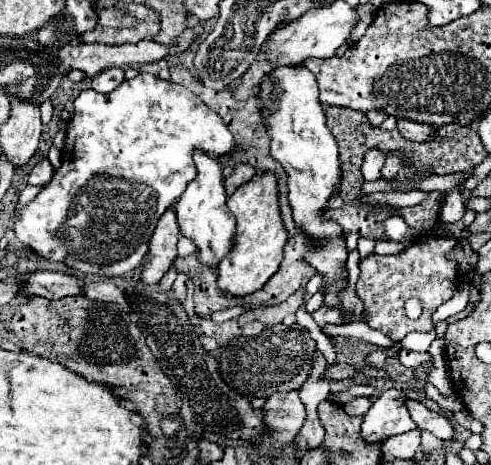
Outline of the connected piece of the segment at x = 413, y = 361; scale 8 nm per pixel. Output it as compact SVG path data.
M402 348L397 355L397 359L399 359L405 367L415 369L415 367L423 365L425 361L429 361L431 357L429 357L429 353L417 353L415 351Z

